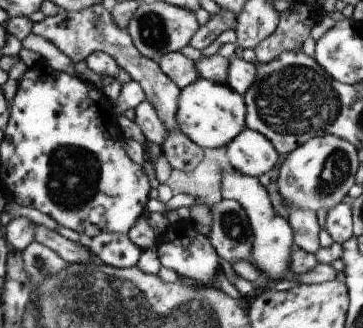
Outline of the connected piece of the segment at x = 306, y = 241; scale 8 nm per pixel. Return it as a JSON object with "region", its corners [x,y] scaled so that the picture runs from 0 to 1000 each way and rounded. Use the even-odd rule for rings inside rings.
{"region":[[[782,625],[793,662],[791,674],[810,707],[807,753],[835,759],[843,771],[868,771],[876,750],[876,710],[887,698],[873,677],[868,646],[851,637],[807,637]]]}

